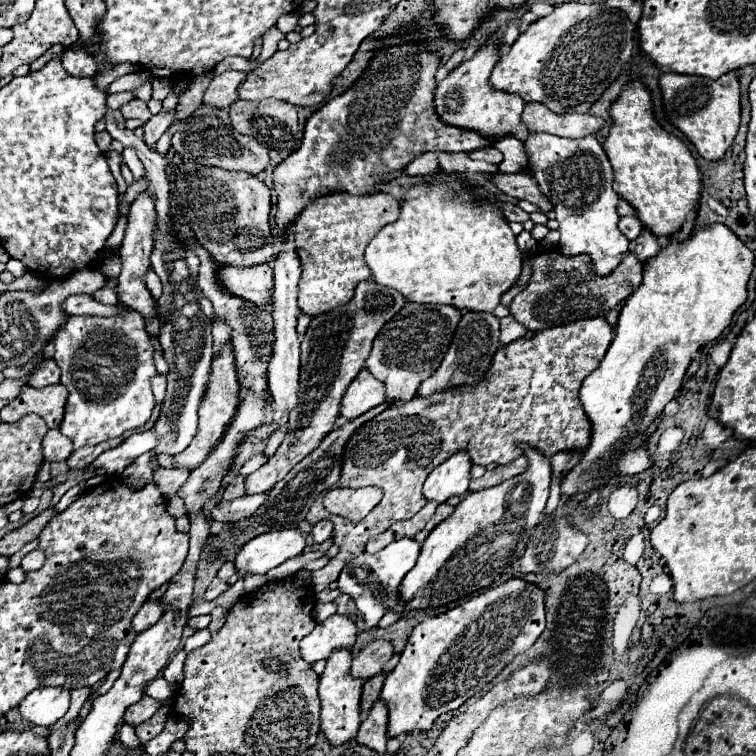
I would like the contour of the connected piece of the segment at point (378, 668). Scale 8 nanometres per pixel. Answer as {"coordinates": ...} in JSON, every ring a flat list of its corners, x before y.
{"coordinates":[[373,640,367,644,351,662,351,676,353,678,371,678,383,672,383,666,393,656,393,646,389,640]]}

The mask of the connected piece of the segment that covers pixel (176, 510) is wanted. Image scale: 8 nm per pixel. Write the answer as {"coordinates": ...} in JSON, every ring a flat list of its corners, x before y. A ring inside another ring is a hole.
{"coordinates":[[173,496,171,500,167,500,167,512,173,516,173,518,179,518,179,516,185,516,185,508,183,508,183,500,179,500,179,496]]}

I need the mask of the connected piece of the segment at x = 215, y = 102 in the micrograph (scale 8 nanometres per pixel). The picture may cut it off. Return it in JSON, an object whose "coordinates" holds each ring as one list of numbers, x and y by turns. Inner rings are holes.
{"coordinates":[[223,72,219,76,213,76,203,97,203,104,217,108,229,108,231,102,237,100,237,88,241,80,247,76,247,72]]}

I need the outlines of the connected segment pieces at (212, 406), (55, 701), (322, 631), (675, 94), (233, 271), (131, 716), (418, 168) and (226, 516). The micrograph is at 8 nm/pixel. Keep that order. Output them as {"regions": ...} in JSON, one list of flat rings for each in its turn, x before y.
{"regions":[[[227,344,221,350,221,354,213,360,213,366,211,366,211,382,209,382,207,394,203,398,203,404,199,408,199,430,197,430,191,446,187,450,183,450,181,454,173,456,173,468,185,468,185,470,197,468,209,456,211,448,219,442,219,438,223,436,225,428,229,426,229,422,235,414,235,408,239,404,237,392,239,392,239,386,237,386,237,376,235,376,235,360,231,356,231,346]],[[39,688,33,690,21,704,19,714,23,720,37,726,51,726,69,710,69,690,65,688]],[[333,614,319,622,311,634,301,640,301,656,309,664,325,660,335,648,351,648,355,642,357,626,349,616]],[[667,72,659,78,663,104,669,120,693,142,707,160,719,160,733,144,739,128,739,78,735,72,723,74,719,80]],[[259,264,255,268,233,268,221,266,223,282,231,286,235,296,243,296,253,304,271,310,273,306,273,276,269,264]],[[143,694,143,698,137,704,131,704,131,708,127,708,123,720,129,722,129,724,133,724,133,726,137,726,137,724,149,720,159,710,159,706,161,704,157,700,153,700,151,696]],[[423,152,419,154,409,166,407,166,407,174,411,176,431,176,441,170,437,156,433,152]],[[261,494,261,496,243,496,229,502,219,502,211,514,215,520,221,520,221,522,239,522,255,514,263,506,265,500,267,496]]]}

